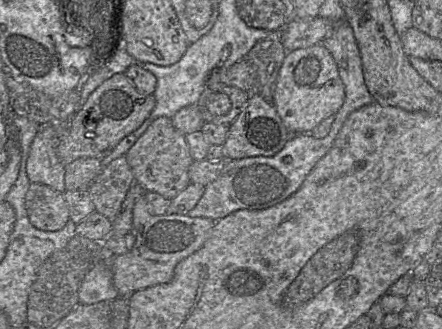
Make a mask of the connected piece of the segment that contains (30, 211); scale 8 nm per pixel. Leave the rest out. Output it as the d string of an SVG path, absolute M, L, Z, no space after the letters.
M30 184L25 209L30 223L42 231L61 230L70 220L64 194L44 184Z

